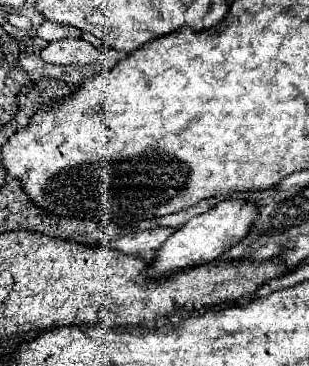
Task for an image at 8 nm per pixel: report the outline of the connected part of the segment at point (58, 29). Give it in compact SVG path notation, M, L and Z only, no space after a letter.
M45 21L37 29L37 37L45 39L45 41L55 41L55 39L65 39L65 37L79 39L81 37L81 31L77 27L71 27L71 25L57 25L57 23Z

